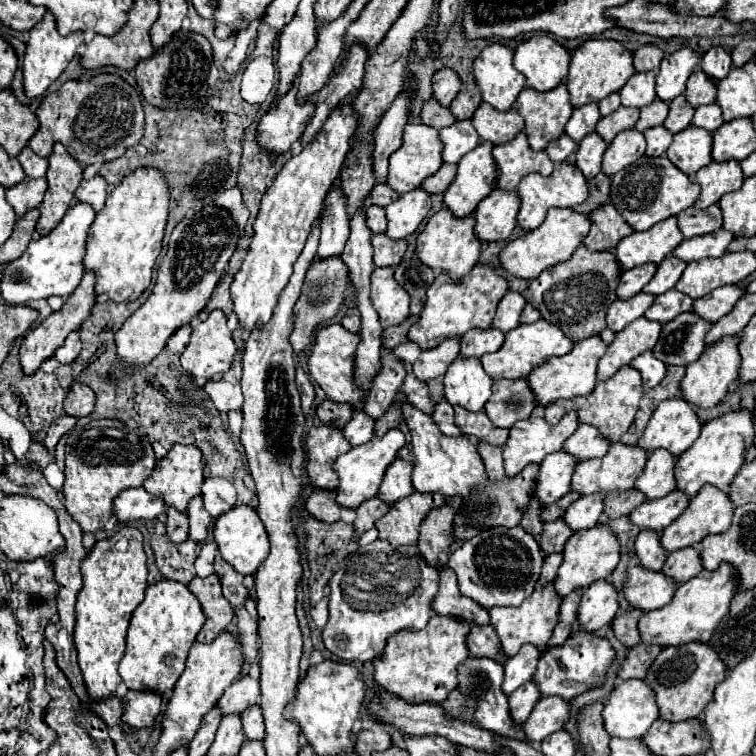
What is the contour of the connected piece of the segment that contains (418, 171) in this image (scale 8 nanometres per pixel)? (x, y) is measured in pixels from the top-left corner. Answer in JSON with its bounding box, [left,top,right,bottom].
[387,124,443,194]

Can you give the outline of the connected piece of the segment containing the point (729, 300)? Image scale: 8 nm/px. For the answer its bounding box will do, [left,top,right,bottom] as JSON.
[693,286,745,322]

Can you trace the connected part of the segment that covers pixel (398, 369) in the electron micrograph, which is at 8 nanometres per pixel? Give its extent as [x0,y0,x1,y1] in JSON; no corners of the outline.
[363,350,407,420]

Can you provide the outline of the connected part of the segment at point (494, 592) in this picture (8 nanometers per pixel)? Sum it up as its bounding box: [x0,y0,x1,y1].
[449,526,545,610]

